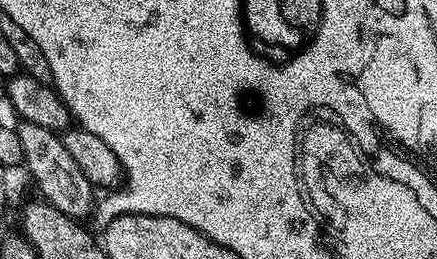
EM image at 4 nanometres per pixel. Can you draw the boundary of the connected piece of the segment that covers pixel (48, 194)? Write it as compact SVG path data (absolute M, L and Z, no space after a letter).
M19 121L16 126L19 143L22 144L24 165L31 176L35 189L45 201L58 208L68 218L84 220L93 213L96 197L92 182L86 179L78 164L66 151L63 139L53 130L40 128L36 124Z

